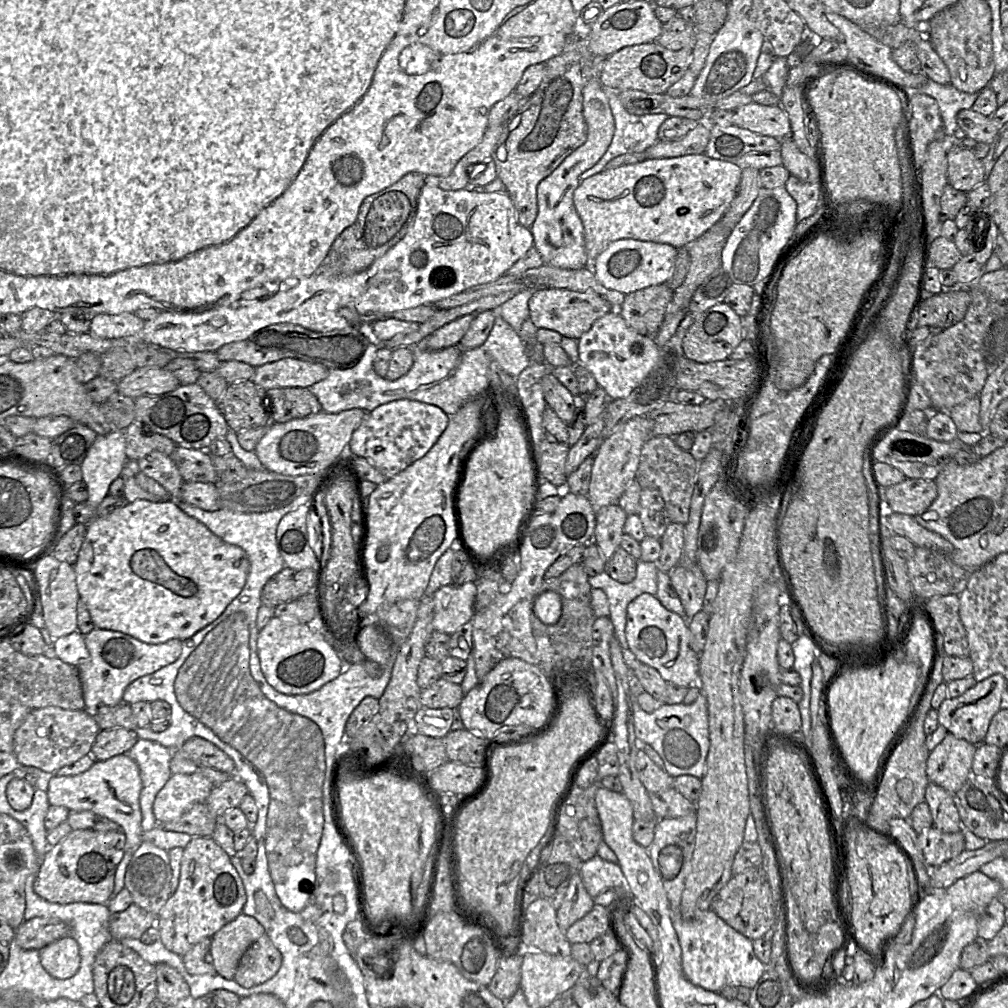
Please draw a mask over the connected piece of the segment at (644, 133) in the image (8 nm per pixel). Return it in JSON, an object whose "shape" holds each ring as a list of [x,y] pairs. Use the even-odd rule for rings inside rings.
{"shape":[[[605,88],[609,106],[615,121],[615,132],[612,142],[599,160],[591,169],[580,176],[580,182],[602,172],[613,159],[623,154],[644,152],[658,142],[658,130],[669,117],[667,114],[649,114],[637,116],[630,114],[622,105],[619,91]]]}

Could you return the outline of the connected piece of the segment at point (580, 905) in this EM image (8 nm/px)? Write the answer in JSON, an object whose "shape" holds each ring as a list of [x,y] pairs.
{"shape":[[[580,873],[575,874],[568,885],[562,905],[557,909],[557,923],[561,931],[566,934],[593,906],[594,900],[587,892]]]}

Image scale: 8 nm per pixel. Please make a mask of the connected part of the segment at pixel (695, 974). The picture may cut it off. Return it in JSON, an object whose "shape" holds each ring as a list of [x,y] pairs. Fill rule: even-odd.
{"shape":[[[671,908],[671,918],[682,951],[683,972],[693,984],[712,992],[720,992],[728,985],[741,985],[752,989],[766,970],[766,966],[754,953],[753,940],[729,926],[712,909],[695,915],[692,919],[683,919],[679,908]]]}

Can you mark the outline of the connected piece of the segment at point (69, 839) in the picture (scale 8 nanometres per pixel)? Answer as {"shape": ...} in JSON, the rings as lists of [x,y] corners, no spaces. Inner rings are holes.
{"shape":[[[119,829],[115,831],[72,830],[57,845],[49,847],[41,859],[34,883],[34,891],[41,898],[58,904],[94,903],[107,904],[112,897],[116,867],[127,853],[126,835]]]}

